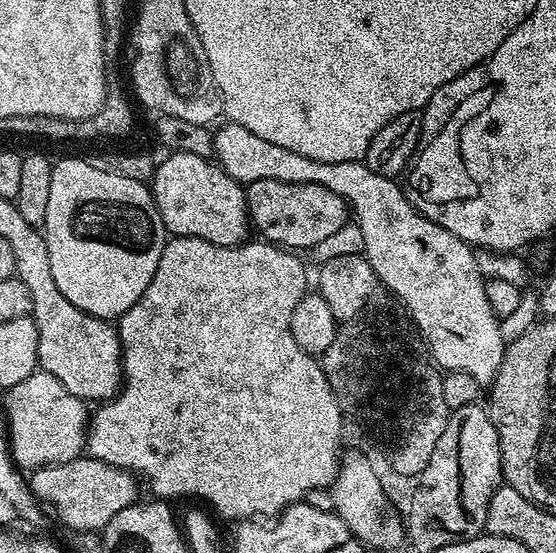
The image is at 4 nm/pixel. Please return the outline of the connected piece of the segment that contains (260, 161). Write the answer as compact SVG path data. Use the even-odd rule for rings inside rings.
M220 124L220 129L216 128L213 133L214 160L220 169L244 186L252 185L257 179L277 179L283 183L317 183L338 193L339 198L347 202L353 221L359 224L359 237L363 240L362 255L372 265L388 294L409 306L416 330L429 338L432 362L443 371L465 371L465 375L473 375L481 387L490 386L501 367L505 340L500 329L500 318L496 317L493 307L489 307L489 299L485 296L485 276L479 270L478 259L471 254L474 253L472 246L453 235L453 231L445 231L445 227L418 213L409 203L404 186L394 177L377 175L377 171L368 167L366 160L321 163L317 159L297 155L297 151L289 151L289 147L277 147L277 143L269 143L269 139L253 135L249 127L226 124Z

